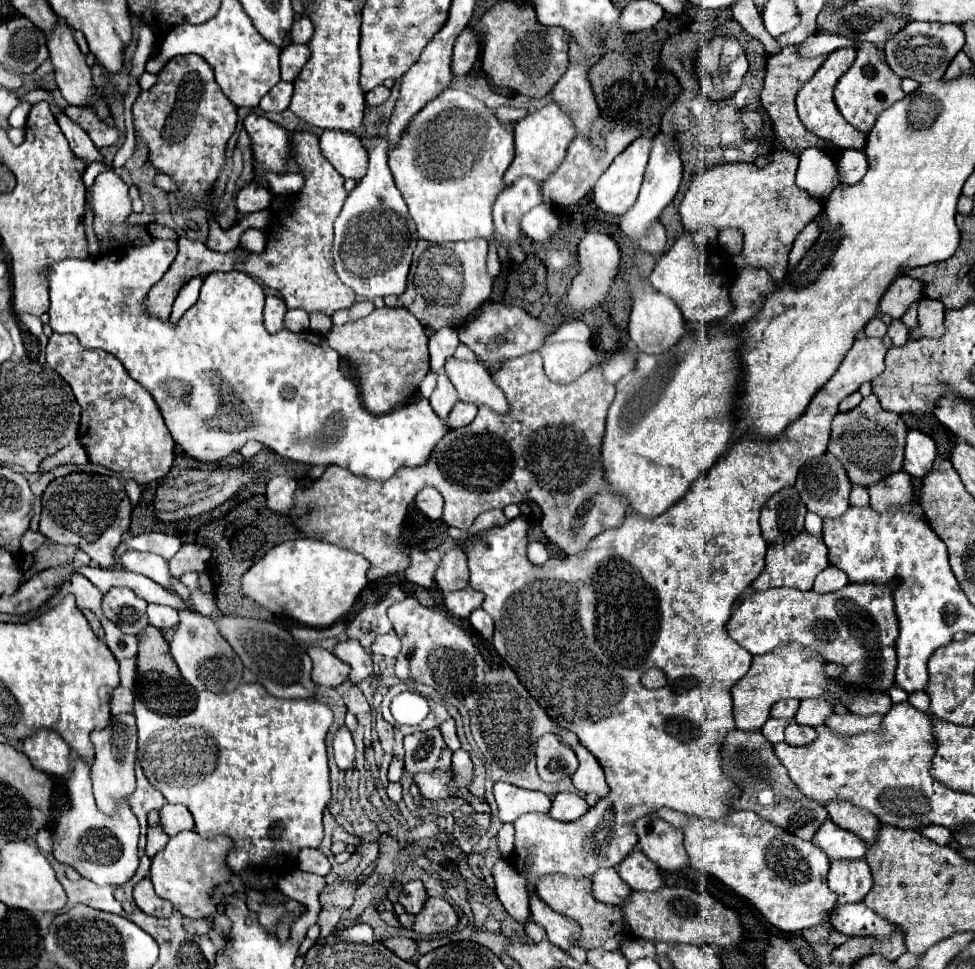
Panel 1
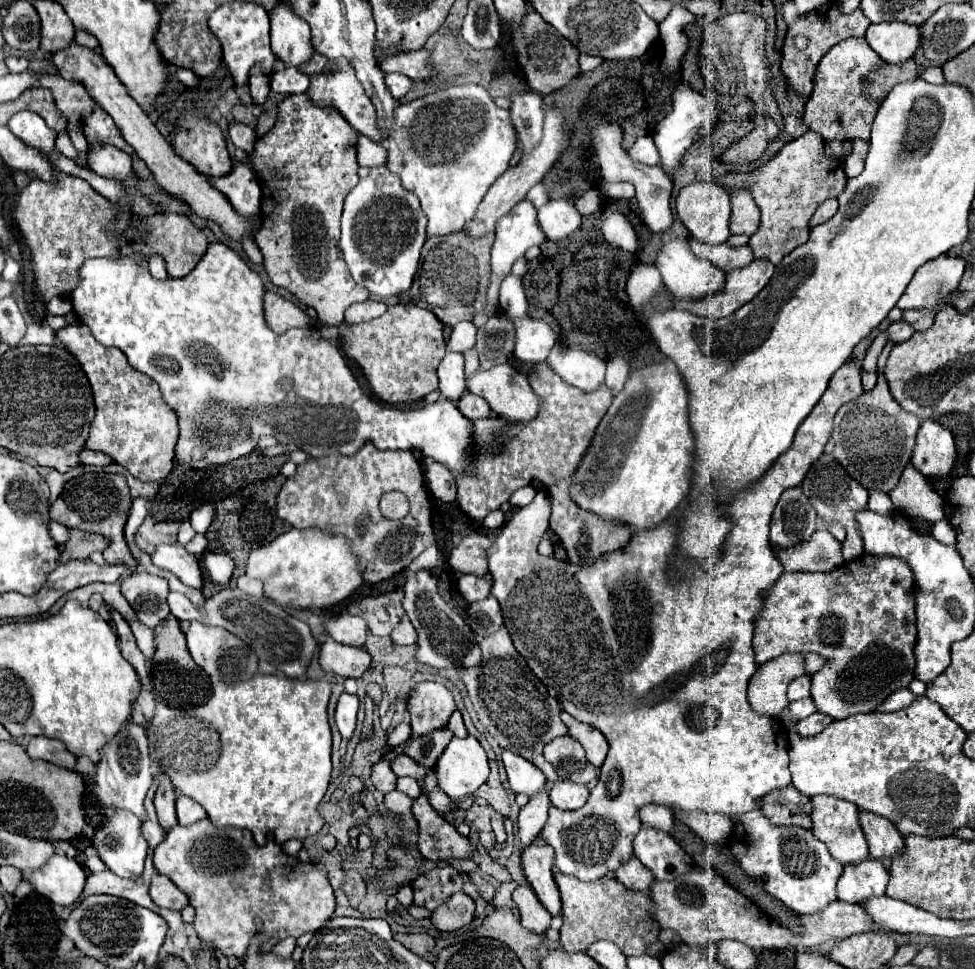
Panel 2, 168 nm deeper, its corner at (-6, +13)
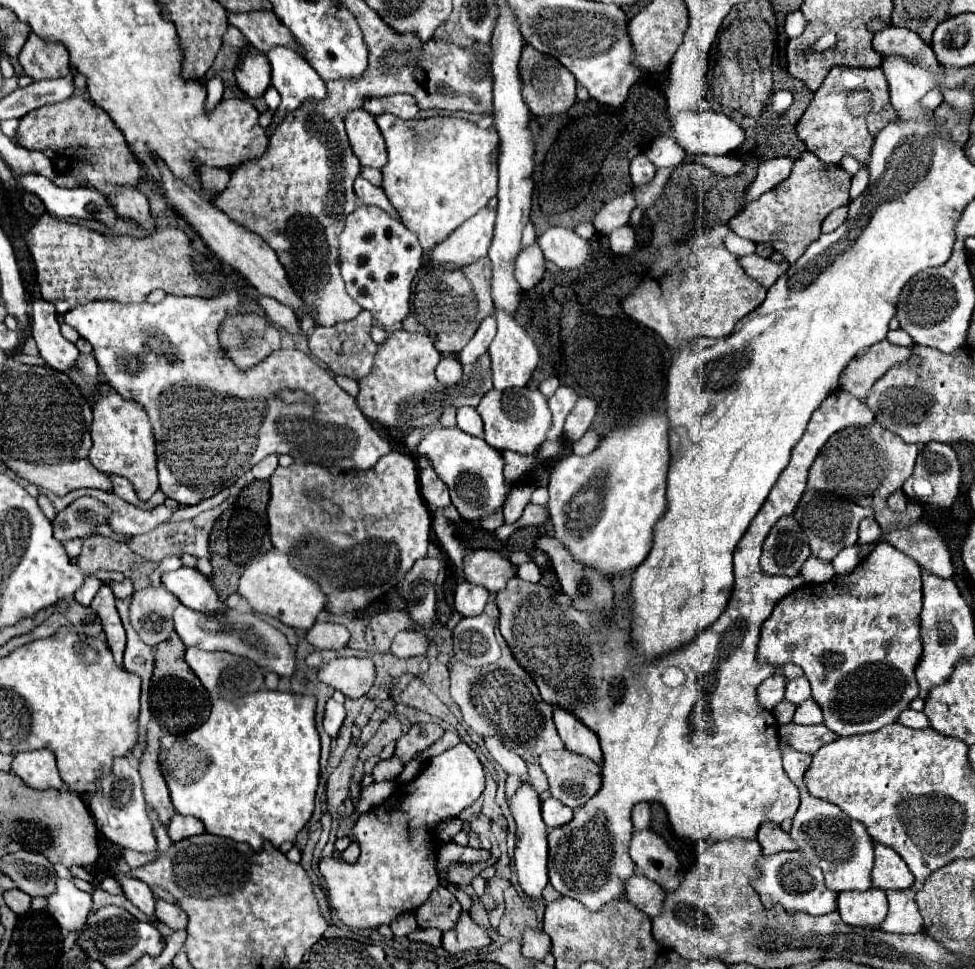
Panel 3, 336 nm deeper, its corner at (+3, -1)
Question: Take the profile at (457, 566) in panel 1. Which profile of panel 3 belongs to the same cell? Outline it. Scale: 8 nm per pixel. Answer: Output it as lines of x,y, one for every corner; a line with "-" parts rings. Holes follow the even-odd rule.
473,550
463,558
463,574
471,584
479,584
489,592
505,588
505,582
515,576
517,568
499,556
495,550

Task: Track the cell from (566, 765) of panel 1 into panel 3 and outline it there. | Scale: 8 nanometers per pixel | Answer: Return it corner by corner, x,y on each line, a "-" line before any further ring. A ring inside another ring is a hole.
567,750
543,752
539,756
539,762
541,762
543,772
547,774
551,796
561,800
565,806
573,810
581,808
601,786
601,766
595,762
589,762
587,758
581,758
579,754
569,754

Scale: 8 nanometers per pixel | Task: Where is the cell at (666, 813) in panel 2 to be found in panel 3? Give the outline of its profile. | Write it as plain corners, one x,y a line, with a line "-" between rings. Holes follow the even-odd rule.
641,802
633,808
633,828
635,832
641,832
641,830
647,830
651,824
651,810
649,810
649,804

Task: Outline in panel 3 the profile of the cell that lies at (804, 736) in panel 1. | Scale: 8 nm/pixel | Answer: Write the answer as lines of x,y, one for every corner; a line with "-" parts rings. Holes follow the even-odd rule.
787,724
787,738
789,744
805,754
815,754
823,744
829,744
837,738
827,726
815,724
815,726
797,726
797,724

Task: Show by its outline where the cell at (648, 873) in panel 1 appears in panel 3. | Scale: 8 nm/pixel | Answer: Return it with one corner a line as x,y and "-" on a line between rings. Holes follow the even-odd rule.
651,830
633,834
629,854
639,872
657,882
665,892
677,890
685,878
685,870
681,868
675,852
665,844
661,836

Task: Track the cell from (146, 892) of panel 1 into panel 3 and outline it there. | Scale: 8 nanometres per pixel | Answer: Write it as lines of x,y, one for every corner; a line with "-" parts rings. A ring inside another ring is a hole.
161,898
155,900
155,918
167,924
171,930
179,930
187,926
187,914
177,904
169,904

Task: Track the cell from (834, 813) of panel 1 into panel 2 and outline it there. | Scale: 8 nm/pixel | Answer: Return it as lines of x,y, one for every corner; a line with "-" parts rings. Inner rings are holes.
860,812
860,824
874,860
894,858
904,852
904,836
894,828
894,824
890,824
890,820
870,812

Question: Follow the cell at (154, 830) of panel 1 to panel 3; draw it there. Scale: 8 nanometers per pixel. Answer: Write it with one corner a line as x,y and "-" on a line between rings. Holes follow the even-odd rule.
151,720
147,724
147,748
145,748
143,758
139,762
139,774
143,778
143,792
145,792
147,806
153,808
159,822
167,826
167,822
175,814
175,808
171,804
167,784
165,784
165,780
161,776
161,770
159,770
159,764
157,764
159,736
161,734
163,734
163,730
159,728
159,724

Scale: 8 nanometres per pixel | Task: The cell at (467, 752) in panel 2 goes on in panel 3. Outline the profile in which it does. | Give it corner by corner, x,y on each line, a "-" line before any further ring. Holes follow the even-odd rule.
465,742
427,760
421,774
413,782
401,786
401,796
397,784
395,794
379,808
363,814
353,828
353,834
361,848
359,860
355,864
347,864
335,858
323,858
319,862
319,872
325,878
327,900
329,906
337,912
337,916
351,928
377,928
379,924
391,924
391,920
403,912
415,912
417,906
425,902
429,892
441,884
441,878
435,872
433,864
435,850
441,846
441,842
437,842
435,838
435,826
447,818
459,816
463,808
467,808
481,796
483,788
485,788
483,766
477,754

